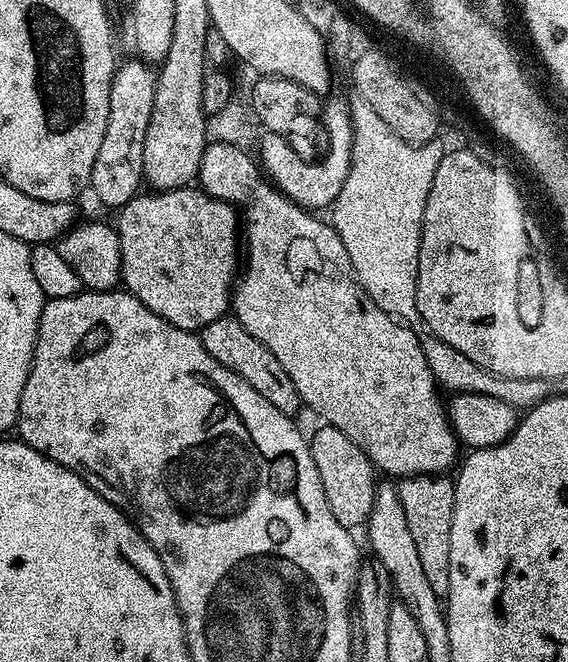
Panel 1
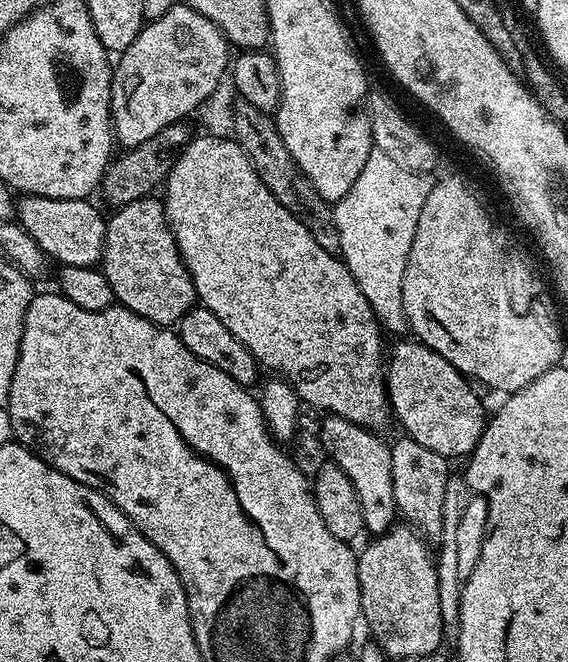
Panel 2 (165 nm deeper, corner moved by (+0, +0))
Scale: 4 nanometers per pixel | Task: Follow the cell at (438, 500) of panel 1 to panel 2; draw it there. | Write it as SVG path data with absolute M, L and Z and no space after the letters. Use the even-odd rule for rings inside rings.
M401 435L397 444L391 445L390 474L394 474L394 502L405 525L411 526L421 537L443 537L444 509L448 500L448 464L449 457L434 454L422 446L422 442L414 442L409 436Z

